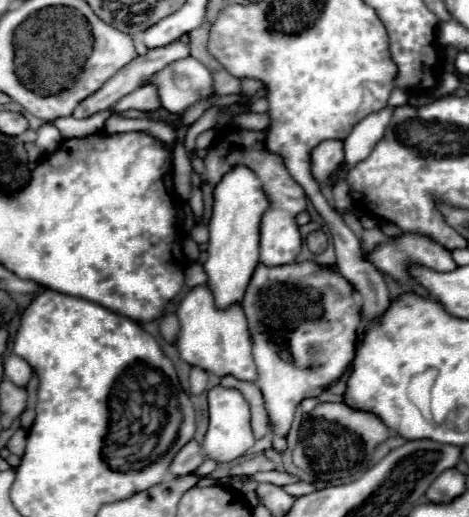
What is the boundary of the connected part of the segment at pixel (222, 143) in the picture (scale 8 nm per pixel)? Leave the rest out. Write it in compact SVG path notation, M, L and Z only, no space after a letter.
M225 127L219 129L213 145L207 149L207 155L203 159L203 183L209 183L211 187L219 185L225 173L229 173L235 165L247 165L255 175L259 177L261 189L269 199L267 213L261 217L261 263L267 267L275 265L287 265L295 263L295 257L301 251L301 233L299 225L295 223L295 217L307 209L307 195L301 185L295 185L291 181L291 175L287 173L287 167L283 165L283 157L277 153L271 153L265 145L269 129L253 131L253 129L237 129L237 127Z

